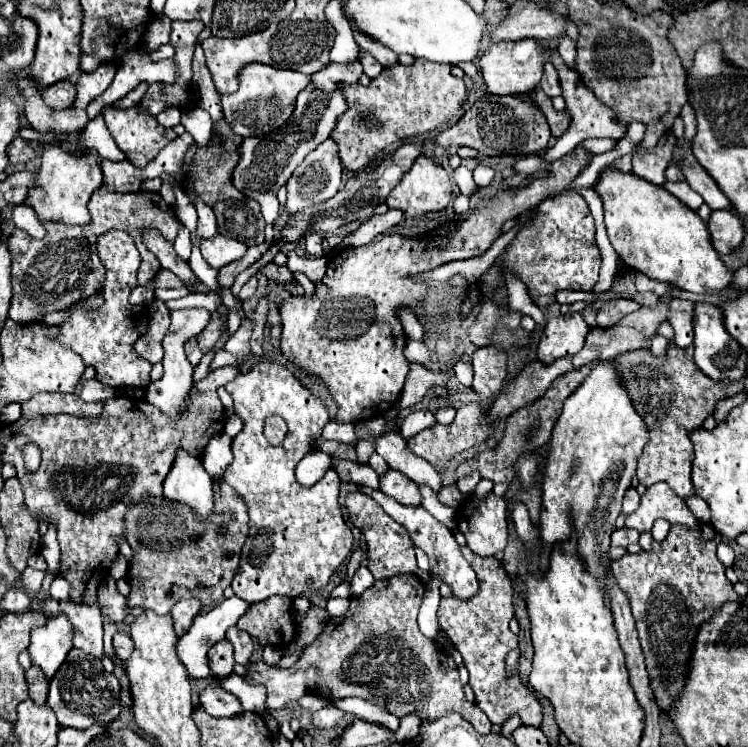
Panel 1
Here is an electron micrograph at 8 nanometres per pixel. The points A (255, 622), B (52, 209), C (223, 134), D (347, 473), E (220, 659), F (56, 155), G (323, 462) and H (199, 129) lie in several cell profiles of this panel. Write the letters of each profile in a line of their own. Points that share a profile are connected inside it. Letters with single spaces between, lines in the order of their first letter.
A
B F
C
D
E
G
H

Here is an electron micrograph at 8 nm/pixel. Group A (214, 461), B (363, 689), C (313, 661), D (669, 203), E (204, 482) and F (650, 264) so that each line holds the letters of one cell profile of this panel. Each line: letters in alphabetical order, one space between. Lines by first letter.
A
B C
D F
E

